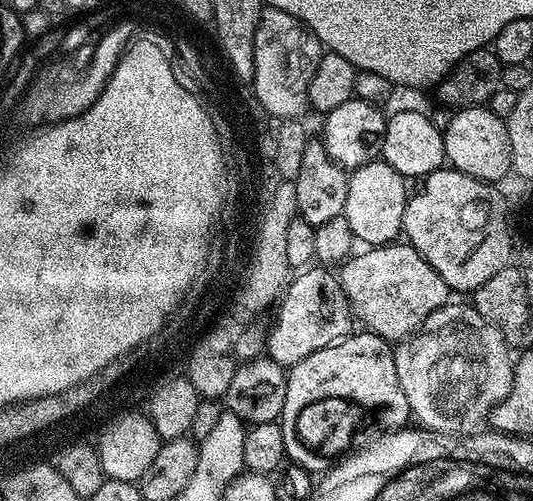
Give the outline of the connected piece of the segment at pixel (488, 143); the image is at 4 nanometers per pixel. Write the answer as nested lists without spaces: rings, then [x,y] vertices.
[[[473,105],[469,109],[458,109],[443,133],[443,157],[452,168],[463,171],[480,181],[501,183],[505,176],[513,173],[511,163],[511,135],[506,118],[495,115],[485,105]]]

